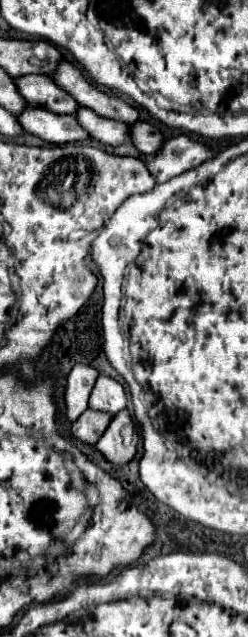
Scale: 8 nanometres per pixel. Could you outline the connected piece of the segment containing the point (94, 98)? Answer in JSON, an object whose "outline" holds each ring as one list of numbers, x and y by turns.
{"outline":[[62,60,58,62,52,80,66,90,72,98,76,98,76,102,80,106,86,106,90,110,94,110,96,114,104,116,104,118,112,118,112,120,120,120,126,124,132,124,138,120,138,110,132,108,128,102,124,102,122,98,116,96,108,96,106,92,98,90,96,86,92,86,78,68,74,68,70,62]]}

